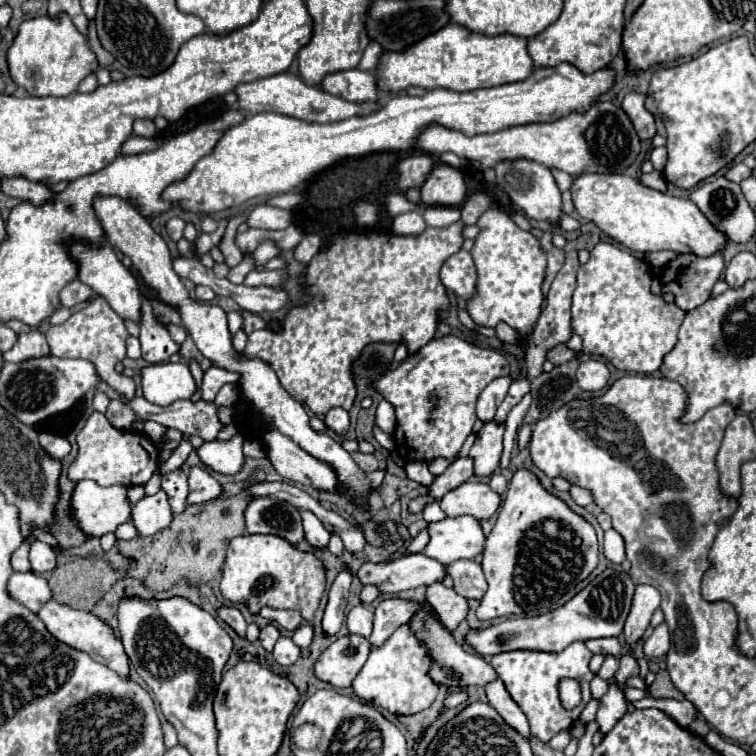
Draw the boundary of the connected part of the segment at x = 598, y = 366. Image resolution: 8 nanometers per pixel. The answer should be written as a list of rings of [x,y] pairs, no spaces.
[[[588,359],[588,361],[580,363],[580,367],[576,371],[576,379],[578,379],[580,389],[584,389],[584,391],[600,391],[600,389],[604,389],[608,385],[610,371],[608,371],[604,361]]]

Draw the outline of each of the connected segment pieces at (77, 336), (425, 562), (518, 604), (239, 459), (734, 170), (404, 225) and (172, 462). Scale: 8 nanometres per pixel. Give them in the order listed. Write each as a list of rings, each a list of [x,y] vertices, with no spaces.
[[[104,297],[90,299],[90,303],[84,309],[70,315],[70,319],[66,319],[60,325],[50,327],[46,331],[46,339],[48,339],[52,355],[56,355],[56,357],[78,357],[78,359],[86,359],[86,361],[94,363],[98,377],[104,383],[108,383],[112,389],[116,389],[124,401],[134,397],[134,381],[130,377],[118,375],[114,371],[116,363],[126,357],[128,331],[124,327],[124,321],[112,311],[112,307],[108,305],[108,301]]]
[[[422,553],[404,555],[386,563],[364,563],[356,573],[362,585],[376,585],[380,593],[390,595],[420,585],[432,585],[434,581],[442,581],[444,575],[446,567]]]
[[[520,469],[510,481],[482,555],[488,589],[480,599],[476,617],[480,621],[506,615],[536,617],[554,611],[556,601],[594,571],[598,565],[598,539],[588,521],[548,493],[528,469]]]
[[[236,435],[230,441],[208,441],[198,449],[198,455],[204,465],[218,473],[238,473],[244,463],[244,453],[242,453],[242,437]]]
[[[734,163],[734,165],[726,171],[724,177],[730,179],[730,181],[734,181],[734,183],[740,183],[742,179],[750,177],[750,169],[748,169],[744,163]]]
[[[418,211],[402,213],[402,215],[394,217],[394,223],[392,223],[394,235],[418,235],[421,234],[426,227],[427,225]]]
[[[182,441],[178,447],[176,447],[176,451],[172,453],[172,457],[164,463],[164,467],[162,467],[162,475],[164,473],[170,473],[170,471],[174,471],[174,469],[178,469],[178,467],[182,467],[182,463],[188,459],[188,455],[194,451],[194,447],[192,447],[192,443],[190,441]]]

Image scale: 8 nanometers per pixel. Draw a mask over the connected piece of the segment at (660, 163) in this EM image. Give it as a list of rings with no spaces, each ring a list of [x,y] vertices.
[[[656,147],[656,149],[652,149],[650,161],[654,163],[654,169],[656,169],[656,171],[664,171],[664,167],[666,167],[666,159],[668,159],[668,155],[666,155],[666,149],[664,149],[664,147]]]

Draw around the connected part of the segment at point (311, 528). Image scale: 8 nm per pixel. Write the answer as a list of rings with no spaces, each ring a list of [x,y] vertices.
[[[300,509],[302,515],[302,523],[304,523],[304,531],[306,531],[306,539],[314,549],[324,549],[328,547],[330,541],[330,533],[322,527],[322,523],[316,519],[316,515],[312,515],[306,509]]]

